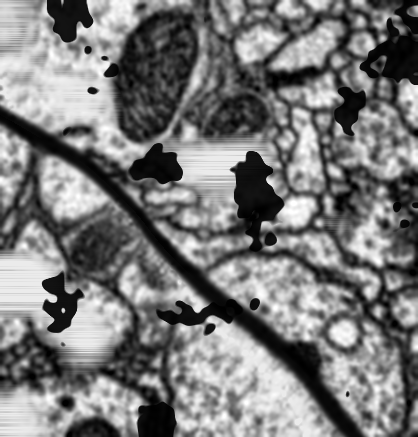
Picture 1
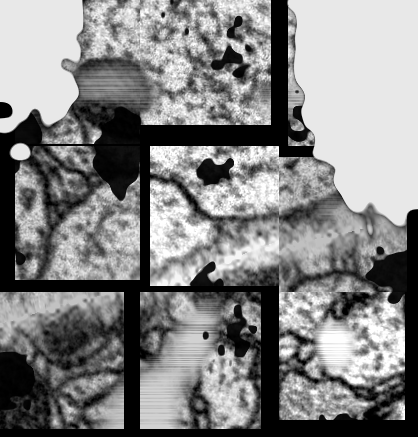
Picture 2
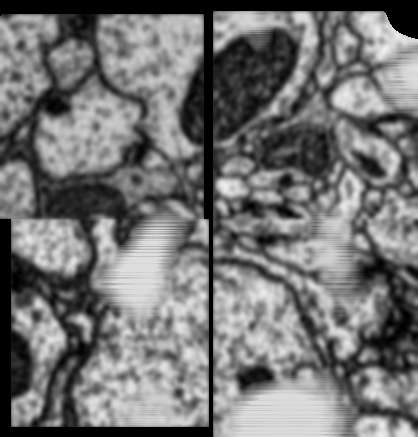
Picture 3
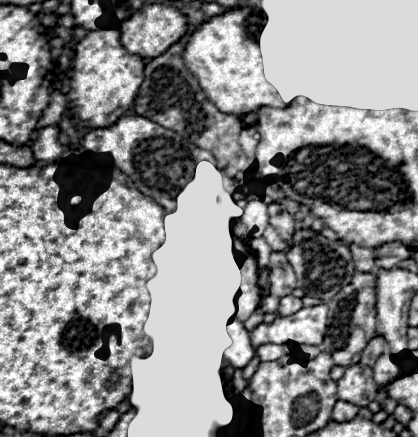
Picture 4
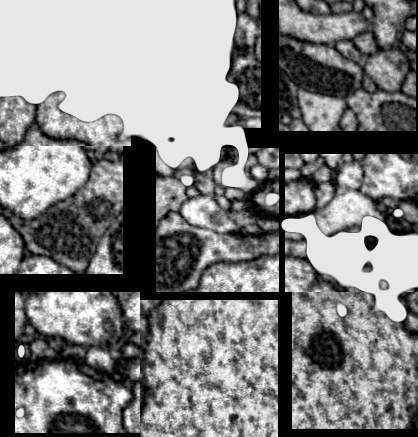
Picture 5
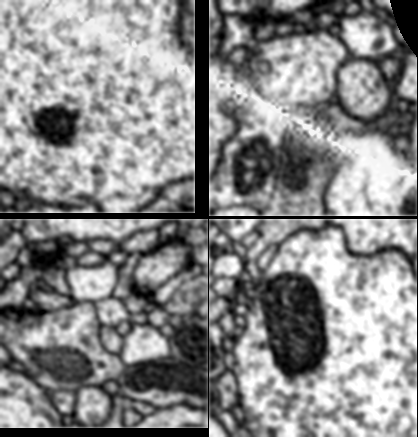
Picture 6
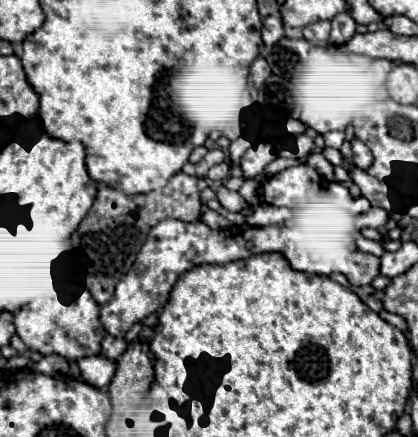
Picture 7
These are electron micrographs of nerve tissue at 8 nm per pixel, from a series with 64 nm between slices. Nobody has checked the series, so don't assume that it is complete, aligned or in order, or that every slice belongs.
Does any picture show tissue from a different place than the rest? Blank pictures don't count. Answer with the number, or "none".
2

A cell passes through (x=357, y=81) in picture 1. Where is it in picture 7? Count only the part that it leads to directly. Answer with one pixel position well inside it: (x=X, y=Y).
(x=405, y=84)

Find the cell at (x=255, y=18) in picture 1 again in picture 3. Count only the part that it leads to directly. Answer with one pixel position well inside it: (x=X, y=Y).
(x=358, y=67)

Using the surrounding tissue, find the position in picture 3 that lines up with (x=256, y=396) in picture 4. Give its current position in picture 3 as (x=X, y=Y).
(x=392, y=256)

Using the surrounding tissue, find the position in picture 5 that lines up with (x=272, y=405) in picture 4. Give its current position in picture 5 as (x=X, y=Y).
(x=406, y=179)

